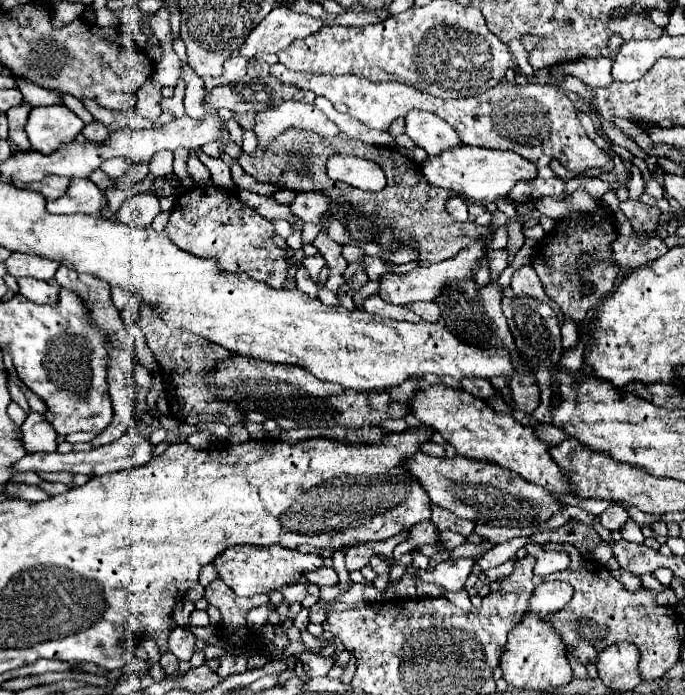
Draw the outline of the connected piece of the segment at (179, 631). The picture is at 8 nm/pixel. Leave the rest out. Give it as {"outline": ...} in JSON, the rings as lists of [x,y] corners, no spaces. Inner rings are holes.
{"outline":[[[176,627],[172,633],[170,633],[170,639],[168,639],[168,645],[170,645],[170,651],[180,659],[180,661],[190,661],[194,651],[196,651],[196,637],[190,629],[182,629],[182,627]]]}

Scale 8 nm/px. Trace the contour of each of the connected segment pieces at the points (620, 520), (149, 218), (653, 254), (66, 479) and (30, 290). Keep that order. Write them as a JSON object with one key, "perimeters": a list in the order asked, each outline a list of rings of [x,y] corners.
{"perimeters":[[[[608,507],[600,515],[600,521],[608,531],[620,531],[622,525],[626,523],[626,519],[628,519],[628,513],[622,507]]],[[[144,193],[144,195],[132,195],[128,197],[122,207],[116,211],[116,221],[136,227],[150,227],[154,217],[160,213],[160,203],[156,195]]],[[[618,235],[612,249],[614,249],[612,259],[626,273],[630,273],[632,269],[636,269],[640,265],[646,265],[646,263],[658,259],[660,255],[664,255],[668,251],[666,243],[660,237],[642,239],[638,235],[632,235],[632,237]]],[[[38,473],[38,475],[40,475],[40,479],[44,479],[44,481],[60,481],[60,483],[68,485],[68,487],[74,487],[70,473]]],[[[22,277],[18,279],[20,285],[20,295],[26,295],[30,301],[34,303],[44,303],[44,305],[54,305],[56,297],[58,297],[58,289],[46,281],[38,281],[38,279],[30,279],[30,277]]]]}

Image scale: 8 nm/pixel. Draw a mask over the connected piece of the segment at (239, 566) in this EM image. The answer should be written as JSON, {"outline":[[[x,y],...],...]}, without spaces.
{"outline":[[[234,545],[226,549],[214,559],[214,567],[222,581],[240,597],[252,597],[260,593],[280,591],[288,583],[296,583],[308,571],[322,567],[322,555],[318,553],[300,553],[296,549],[286,549],[280,545],[272,547],[250,547],[250,545]]]}

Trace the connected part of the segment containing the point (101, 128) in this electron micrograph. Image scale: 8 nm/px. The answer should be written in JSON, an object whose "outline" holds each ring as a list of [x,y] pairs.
{"outline":[[[90,123],[82,129],[82,135],[88,139],[88,141],[104,141],[104,137],[108,137],[108,129],[106,125],[102,123]]]}

